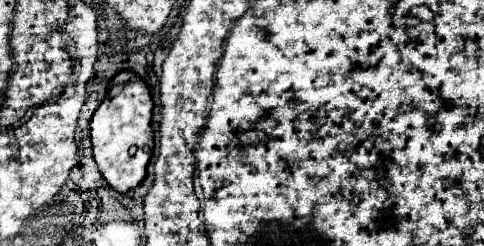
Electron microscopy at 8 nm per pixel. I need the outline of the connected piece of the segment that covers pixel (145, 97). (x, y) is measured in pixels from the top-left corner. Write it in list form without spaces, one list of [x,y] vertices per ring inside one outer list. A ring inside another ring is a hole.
[[[124,70],[114,76],[112,84],[124,84],[122,92],[116,96],[106,96],[104,102],[92,116],[90,122],[90,136],[92,136],[92,150],[94,160],[98,164],[100,174],[106,182],[118,190],[128,192],[130,188],[138,186],[146,176],[146,166],[152,156],[154,148],[154,134],[152,134],[152,112],[154,102],[148,84],[136,76],[136,72]],[[130,146],[136,146],[136,154],[130,154]]]

